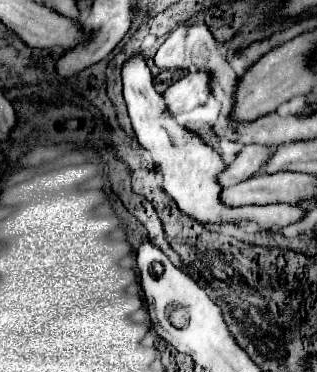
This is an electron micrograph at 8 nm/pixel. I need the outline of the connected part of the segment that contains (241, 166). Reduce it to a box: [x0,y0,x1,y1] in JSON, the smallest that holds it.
[219,146,271,186]

